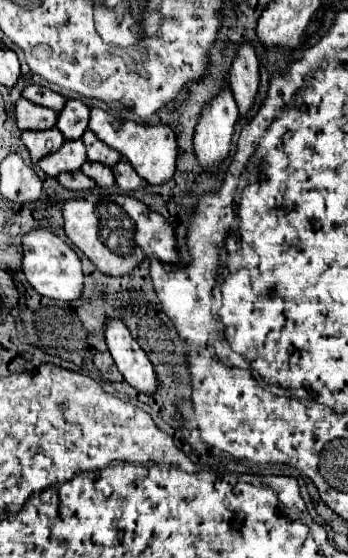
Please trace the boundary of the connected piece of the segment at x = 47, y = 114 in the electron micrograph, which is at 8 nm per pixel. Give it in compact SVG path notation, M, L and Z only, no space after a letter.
M26 98L16 102L16 122L20 130L50 130L56 126L56 120L58 114L54 110L28 102Z

